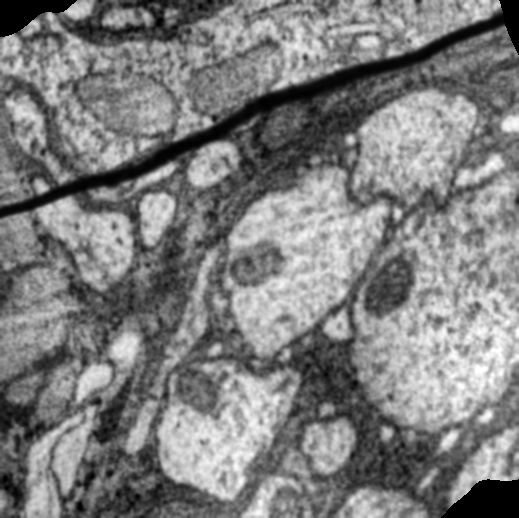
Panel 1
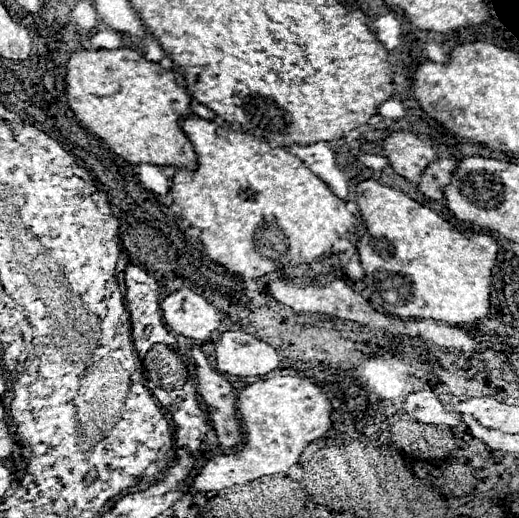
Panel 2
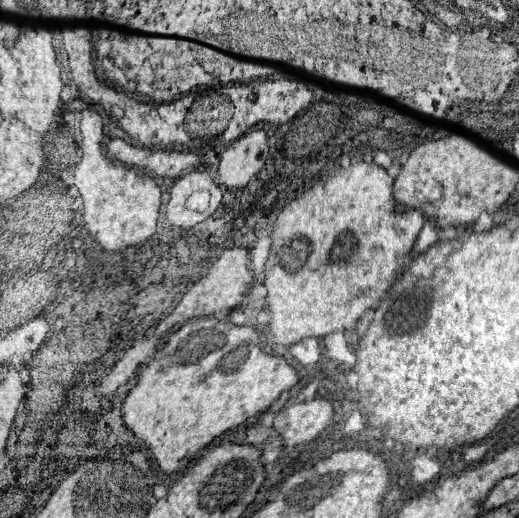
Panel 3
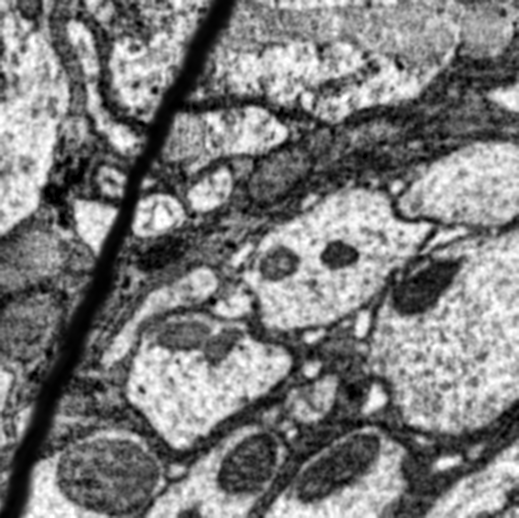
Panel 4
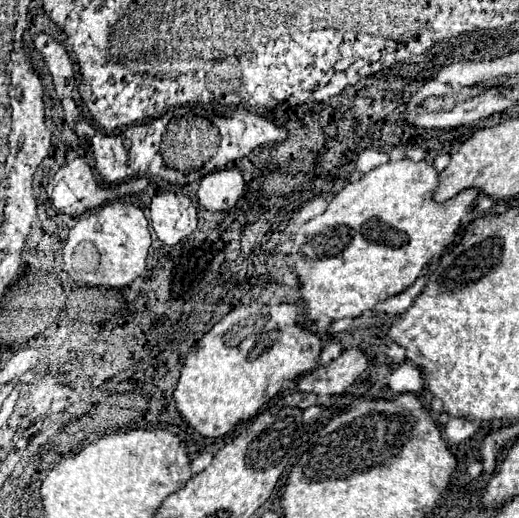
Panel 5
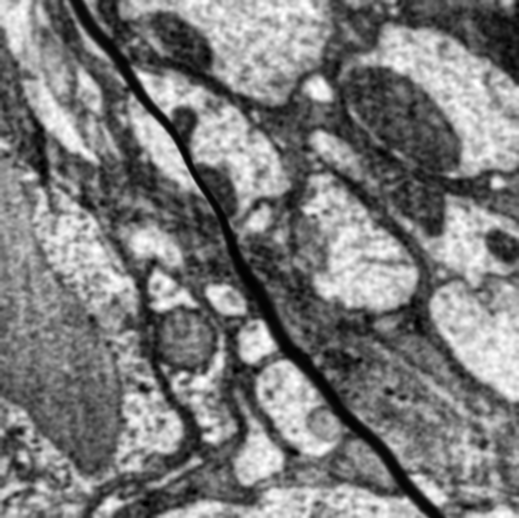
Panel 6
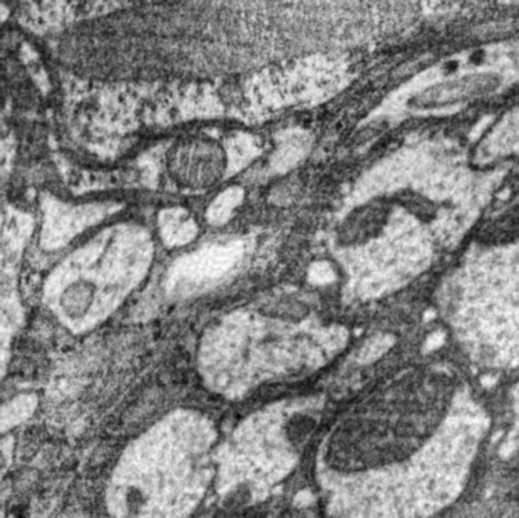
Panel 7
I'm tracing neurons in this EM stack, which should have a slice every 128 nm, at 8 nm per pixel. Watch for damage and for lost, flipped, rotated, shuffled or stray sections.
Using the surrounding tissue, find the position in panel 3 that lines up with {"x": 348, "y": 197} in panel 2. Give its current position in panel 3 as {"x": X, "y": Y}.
{"x": 279, "y": 360}

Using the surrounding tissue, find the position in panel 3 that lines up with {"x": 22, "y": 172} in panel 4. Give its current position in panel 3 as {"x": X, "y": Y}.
{"x": 32, "y": 147}

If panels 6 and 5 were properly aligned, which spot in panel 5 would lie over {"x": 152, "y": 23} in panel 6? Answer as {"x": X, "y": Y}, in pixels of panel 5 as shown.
{"x": 517, "y": 220}

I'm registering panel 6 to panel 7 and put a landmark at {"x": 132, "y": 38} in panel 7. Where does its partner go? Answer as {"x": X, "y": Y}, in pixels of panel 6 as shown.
{"x": 78, "y": 425}

